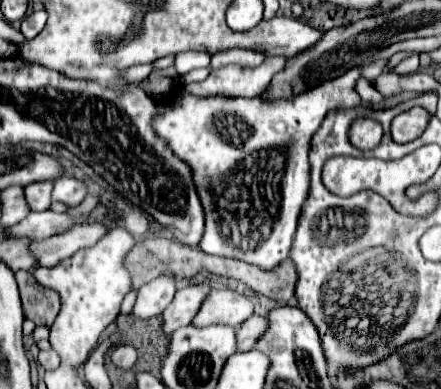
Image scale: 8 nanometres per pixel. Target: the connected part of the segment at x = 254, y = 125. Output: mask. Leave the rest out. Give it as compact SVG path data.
M355 67L349 73L315 85L291 99L265 99L261 95L193 97L185 93L173 109L165 109L165 113L157 113L157 117L153 117L153 131L165 139L177 157L185 159L185 165L189 165L193 173L193 183L197 185L197 195L201 197L201 205L205 209L205 233L199 241L199 249L203 253L239 259L265 271L275 269L289 257L297 217L309 191L307 149L311 137L329 109L361 105L361 97L357 97L357 91L353 89L359 79L361 67Z

